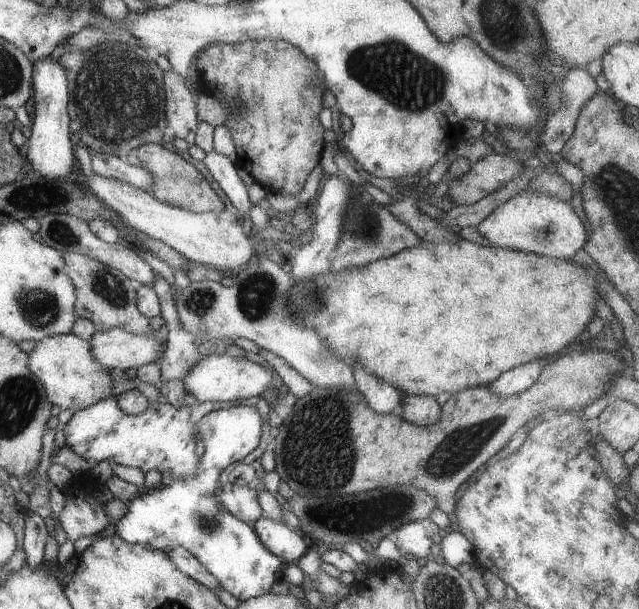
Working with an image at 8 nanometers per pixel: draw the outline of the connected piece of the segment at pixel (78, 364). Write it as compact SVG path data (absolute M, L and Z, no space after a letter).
M72 332L53 335L37 342L29 353L28 367L41 381L47 400L62 410L71 409L76 413L110 396L114 397L111 372L94 357L91 343Z

